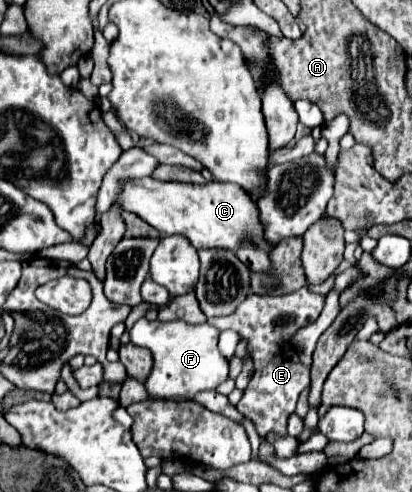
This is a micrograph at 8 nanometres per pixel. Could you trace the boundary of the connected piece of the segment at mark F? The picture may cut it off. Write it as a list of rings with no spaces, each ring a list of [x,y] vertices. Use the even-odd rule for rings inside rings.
[[[137,320],[131,328],[131,342],[135,346],[145,346],[153,354],[153,368],[145,380],[147,394],[153,400],[173,400],[179,396],[185,400],[193,400],[195,394],[203,390],[215,390],[221,382],[225,382],[229,378],[229,362],[217,348],[217,336],[219,330],[209,326],[207,322],[187,324],[181,320]]]

